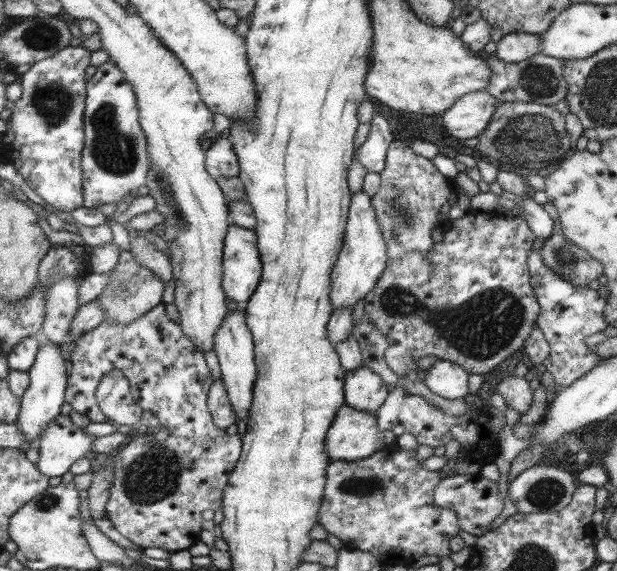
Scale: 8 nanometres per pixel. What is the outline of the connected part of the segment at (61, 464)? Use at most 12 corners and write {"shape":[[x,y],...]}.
{"shape":[[58,415],[40,439],[37,467],[61,477],[94,436]]}

